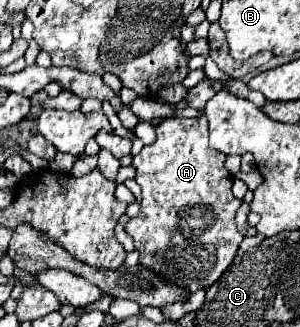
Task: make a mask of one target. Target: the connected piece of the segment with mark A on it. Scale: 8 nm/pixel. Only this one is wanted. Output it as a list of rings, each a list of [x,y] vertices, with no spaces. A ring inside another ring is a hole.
[[[205,116],[167,118],[155,128],[155,132],[157,140],[151,146],[143,146],[143,150],[133,156],[133,166],[137,168],[135,180],[141,186],[141,212],[125,224],[125,230],[133,238],[143,266],[153,268],[191,292],[205,288],[205,284],[209,288],[227,270],[243,240],[235,226],[235,212],[239,210],[241,200],[231,194],[233,176],[223,166],[225,154],[207,144],[209,128]]]

